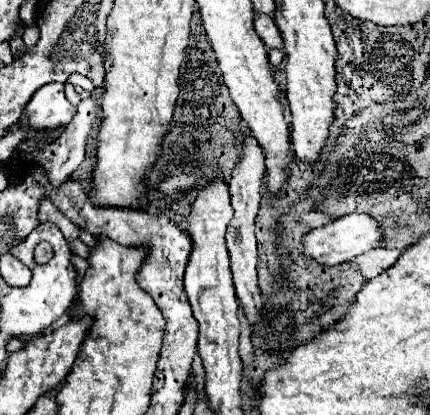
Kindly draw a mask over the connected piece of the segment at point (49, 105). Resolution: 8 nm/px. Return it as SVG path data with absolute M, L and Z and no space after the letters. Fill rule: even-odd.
M46 84L26 104L28 128L34 132L64 128L76 114L76 106L72 106L64 96L62 84Z

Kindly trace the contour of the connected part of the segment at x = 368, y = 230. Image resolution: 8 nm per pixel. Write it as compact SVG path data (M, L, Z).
M348 214L348 216L340 216L332 222L328 222L326 226L314 228L310 230L302 244L304 244L304 256L316 260L322 266L336 266L342 262L350 262L352 258L360 256L366 250L376 248L380 242L380 232L378 232L378 224L374 224L374 220L370 220L370 216L366 214Z

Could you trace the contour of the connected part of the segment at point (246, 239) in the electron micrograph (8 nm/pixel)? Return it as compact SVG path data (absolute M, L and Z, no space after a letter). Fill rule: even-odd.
M250 132L244 134L242 140L242 152L240 152L240 162L234 166L232 176L228 180L230 194L232 194L232 208L234 208L234 218L228 224L226 230L226 244L232 260L232 276L234 276L234 286L240 302L244 304L244 312L248 320L254 324L258 320L258 312L262 310L262 296L258 290L258 276L256 276L256 236L254 236L254 218L260 208L260 198L262 198L262 182L264 182L266 166L264 166L264 152L260 144L254 140Z

